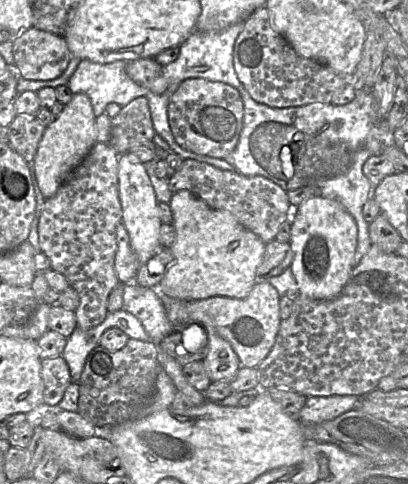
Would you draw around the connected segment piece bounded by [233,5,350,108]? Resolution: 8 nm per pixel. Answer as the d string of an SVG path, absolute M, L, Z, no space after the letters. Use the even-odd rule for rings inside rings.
M265 5L258 8L245 21L244 28L234 44L233 63L238 79L250 96L256 102L273 108L303 106L316 102L330 103L333 95L348 84L350 76L339 74L324 64L298 55L284 37L274 29Z

